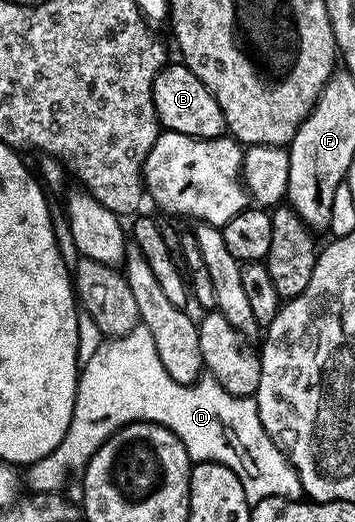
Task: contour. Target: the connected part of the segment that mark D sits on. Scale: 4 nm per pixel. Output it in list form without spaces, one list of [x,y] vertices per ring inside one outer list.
[[[77,313],[76,319],[78,320],[76,360],[80,367],[76,380],[74,412],[70,416],[66,436],[62,436],[58,448],[54,448],[54,452],[50,452],[42,460],[31,463],[27,467],[26,486],[29,491],[42,494],[59,491],[64,488],[60,486],[67,484],[68,474],[79,475],[94,456],[94,452],[98,452],[101,444],[115,430],[131,422],[153,422],[170,428],[170,432],[174,432],[174,436],[182,440],[193,463],[217,462],[230,468],[234,476],[238,476],[249,503],[255,504],[264,498],[299,499],[301,497],[300,477],[297,476],[295,468],[292,467],[292,463],[284,452],[274,444],[266,428],[262,428],[255,397],[234,396],[226,392],[226,388],[222,388],[222,384],[218,384],[210,376],[201,377],[200,381],[192,383],[191,386],[178,384],[178,380],[174,380],[174,376],[166,372],[162,359],[158,356],[158,348],[154,346],[154,336],[146,325],[135,326],[129,334],[124,334],[121,338],[102,341],[98,324],[94,324],[94,320],[90,320],[88,314]]]

